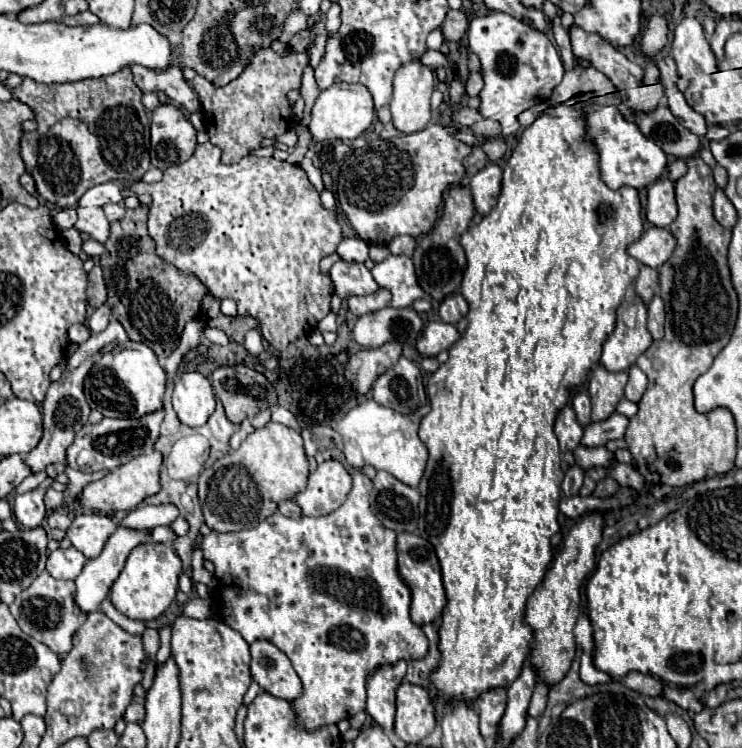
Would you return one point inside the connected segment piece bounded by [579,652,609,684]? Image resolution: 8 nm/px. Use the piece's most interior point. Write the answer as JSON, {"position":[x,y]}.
{"position":[589,674]}

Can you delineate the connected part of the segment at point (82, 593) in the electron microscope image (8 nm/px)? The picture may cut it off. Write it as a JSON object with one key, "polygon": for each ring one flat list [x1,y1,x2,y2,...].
{"polygon":[[117,526,117,530,113,532,113,536,107,540,103,552,101,552,97,558,91,558,91,560,85,562,83,572,81,572,81,574,77,576,77,580,75,580,75,584,77,584,75,604,79,606,81,614,87,614,87,612,99,610,103,598,109,594,113,582,115,582,117,576,121,574,121,570,123,570,123,566,125,566,125,560,127,560,129,552,131,552,137,544,143,544,143,542,149,542,149,530,135,532,135,530,127,530,127,528]]}

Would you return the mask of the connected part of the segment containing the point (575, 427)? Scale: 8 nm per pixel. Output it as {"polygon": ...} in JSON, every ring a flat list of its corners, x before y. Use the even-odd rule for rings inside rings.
{"polygon":[[569,404,559,410,559,414,557,414,557,418,555,418,555,424,553,424,553,430,555,430,557,438,559,438,561,452,575,450,575,448,581,444,583,428,581,428,581,424,577,422,575,410,573,410]]}

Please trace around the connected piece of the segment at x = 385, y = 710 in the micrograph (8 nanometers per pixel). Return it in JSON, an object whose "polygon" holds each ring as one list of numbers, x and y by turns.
{"polygon":[[399,660,395,664,379,666,367,678,367,712,383,726,385,732,393,730,395,716,395,690,401,684,407,670,407,662]]}

